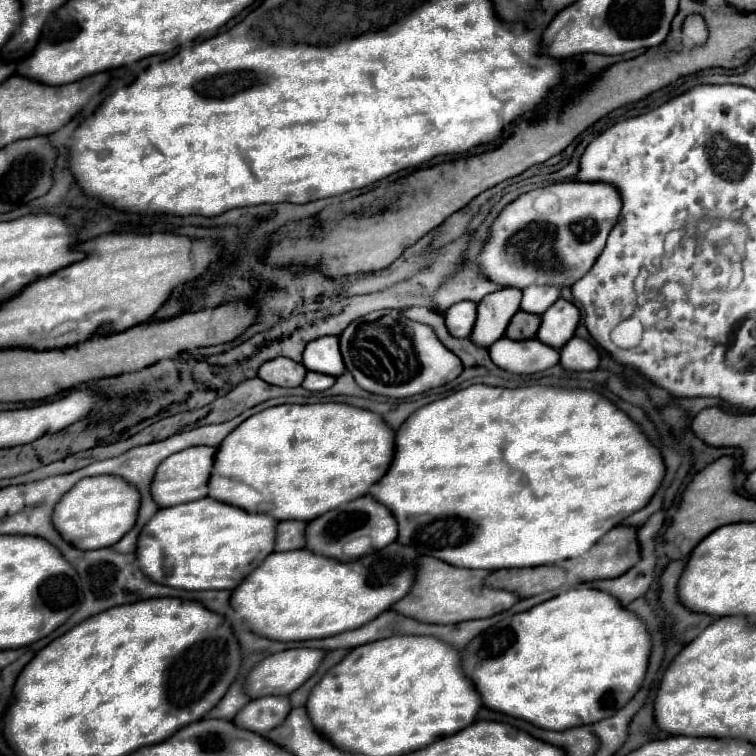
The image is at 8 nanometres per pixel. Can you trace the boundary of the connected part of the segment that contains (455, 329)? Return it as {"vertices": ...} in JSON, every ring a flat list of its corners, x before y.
{"vertices":[[460,301,460,303,452,305,444,313,444,321,446,321,446,327,452,337,458,337,458,339,468,337,472,333,474,321,476,321,476,303]]}

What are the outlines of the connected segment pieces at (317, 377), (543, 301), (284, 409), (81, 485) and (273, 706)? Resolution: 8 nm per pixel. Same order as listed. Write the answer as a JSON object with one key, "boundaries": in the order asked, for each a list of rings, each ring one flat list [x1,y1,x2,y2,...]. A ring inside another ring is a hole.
{"boundaries":[[[308,371,306,373,306,379,302,381,302,387,308,389,308,391,326,391,334,385,334,377,326,377,326,375,320,375,320,373,314,373,314,371]],[[530,287,522,291,522,303,520,309,526,313,534,313,534,315,542,315,556,299,560,297,560,291,554,287]],[[344,403,278,405,242,421,230,437,218,445,208,479,208,497,234,505,246,513,270,515,276,521,310,521,354,497,362,497,384,477,394,455,394,431,386,429,378,415]],[[98,475,86,477,78,481,54,507,52,525,62,535,62,539,70,541,74,547,88,551,88,549,102,549,110,547,124,537,132,525,134,517,138,515,138,493,126,485,120,477,114,475]],[[262,697,242,707,232,723,240,725,240,729,266,735,270,729,274,729,274,725,280,725,286,719,286,713,290,713,288,697]]]}

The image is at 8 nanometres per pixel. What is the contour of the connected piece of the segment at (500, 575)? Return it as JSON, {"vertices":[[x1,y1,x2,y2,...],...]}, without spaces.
{"vertices":[[614,527,610,533,606,533,598,545,594,545,588,553,576,557,576,559,568,559,562,561,558,565,552,567,534,567,534,569,504,569,504,571,494,571,484,579,484,585,494,587,494,589,502,589,502,591,510,591,514,595,518,595,520,599,538,595,542,591,550,591,550,589,558,589,562,585,578,585,584,581,596,581,596,579,614,579,620,577,622,573,626,573,636,561,638,561,638,541,636,541,636,529,634,527]]}

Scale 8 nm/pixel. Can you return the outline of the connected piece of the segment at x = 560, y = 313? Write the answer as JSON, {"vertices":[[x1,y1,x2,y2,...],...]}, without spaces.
{"vertices":[[560,297,542,315,542,323,540,323,540,329,538,329,536,337,544,345,560,349,574,335,578,319,580,319,580,311,570,301,566,301,566,299]]}

